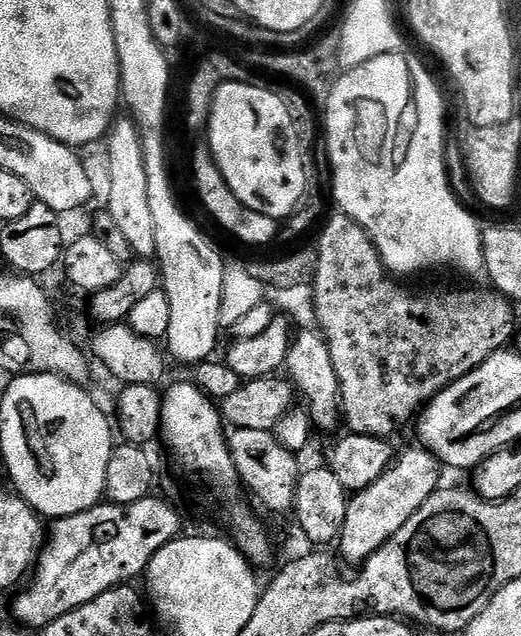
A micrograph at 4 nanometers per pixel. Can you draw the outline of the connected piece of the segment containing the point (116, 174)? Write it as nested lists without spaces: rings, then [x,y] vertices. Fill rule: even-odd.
[[[129,118],[115,119],[105,137],[105,144],[106,172],[110,175],[110,185],[106,188],[105,211],[112,214],[112,222],[116,222],[116,227],[124,234],[126,241],[132,242],[135,257],[153,257],[156,246],[156,226],[148,203],[148,174],[144,170],[144,150],[138,127]]]

